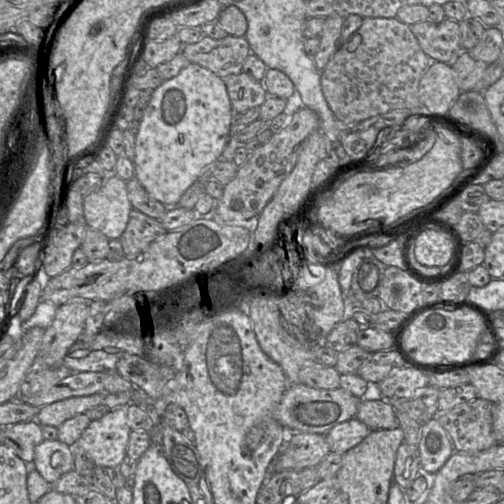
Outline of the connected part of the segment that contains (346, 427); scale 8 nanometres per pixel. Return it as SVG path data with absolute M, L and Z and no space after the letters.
M356 417L330 429L324 436L330 452L344 454L359 444L372 430Z

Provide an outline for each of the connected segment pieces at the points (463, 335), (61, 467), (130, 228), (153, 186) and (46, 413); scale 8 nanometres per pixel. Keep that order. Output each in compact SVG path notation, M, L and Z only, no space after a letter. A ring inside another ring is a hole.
M434 309L419 314L400 328L394 337L394 346L399 355L412 364L457 362L472 355L481 331L482 319L471 309Z
M43 440L34 448L33 463L38 473L49 483L74 468L75 449L59 440Z
M132 209L127 226L119 238L125 258L135 259L152 242L165 233L166 230L159 220Z
M196 63L151 94L135 136L135 177L155 200L176 207L204 169L216 162L230 139L234 116L223 78Z
M91 394L59 400L40 407L35 420L41 426L58 427L66 420L78 414L83 414L88 409L98 405L106 405L102 401L102 394Z

